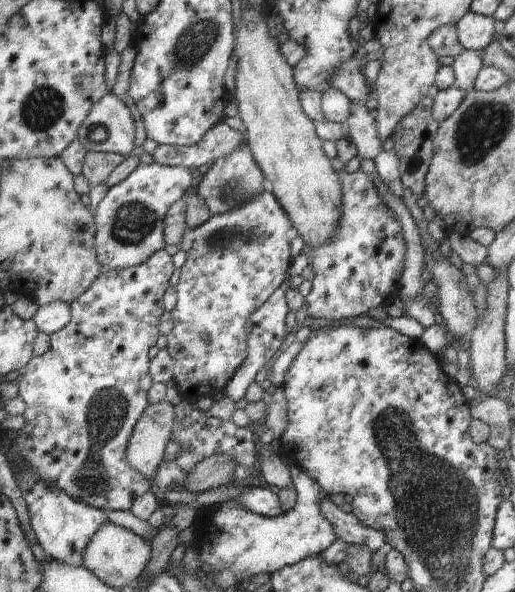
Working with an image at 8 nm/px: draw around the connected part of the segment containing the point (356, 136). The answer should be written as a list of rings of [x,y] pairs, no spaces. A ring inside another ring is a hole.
[[[350,102],[348,106],[348,118],[344,122],[348,137],[354,144],[356,154],[360,158],[373,160],[377,152],[380,152],[381,142],[376,136],[375,121],[368,115],[369,109],[362,104]]]

